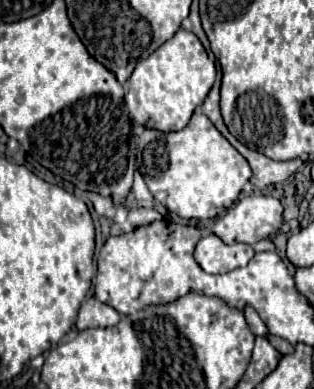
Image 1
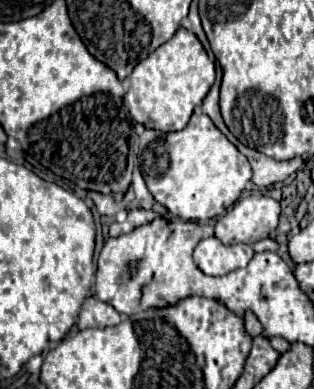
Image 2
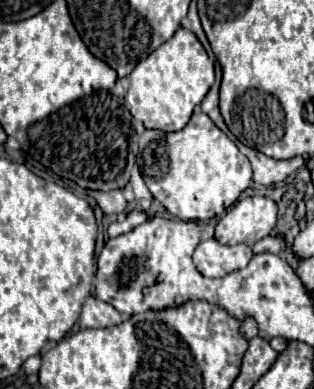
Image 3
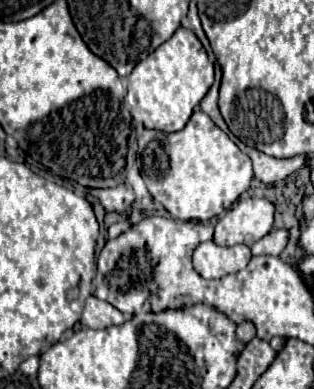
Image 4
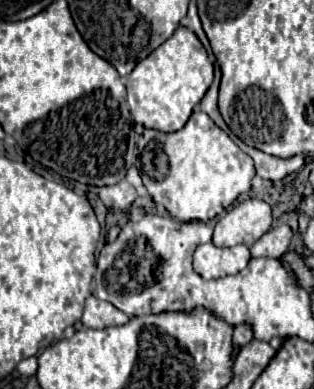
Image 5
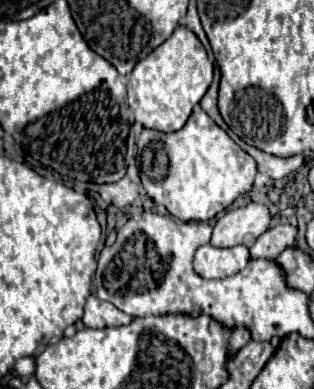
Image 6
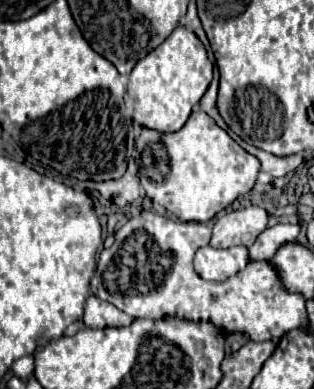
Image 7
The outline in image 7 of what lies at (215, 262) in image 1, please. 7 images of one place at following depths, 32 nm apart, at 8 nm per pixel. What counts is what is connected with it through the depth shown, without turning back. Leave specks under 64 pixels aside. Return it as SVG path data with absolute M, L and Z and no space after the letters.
M204 246L194 256L194 270L212 282L228 280L230 276L238 274L248 264L248 248L246 246L232 246L226 250L216 250L212 246Z

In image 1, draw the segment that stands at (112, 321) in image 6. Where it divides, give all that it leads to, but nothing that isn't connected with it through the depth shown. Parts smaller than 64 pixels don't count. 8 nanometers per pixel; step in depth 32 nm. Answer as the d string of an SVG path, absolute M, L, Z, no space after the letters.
M88 298L82 302L82 308L76 320L76 328L78 330L104 328L104 326L116 326L118 322L120 322L120 314L112 306L96 298Z

